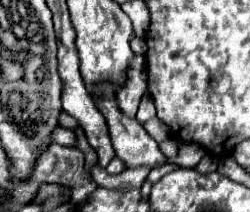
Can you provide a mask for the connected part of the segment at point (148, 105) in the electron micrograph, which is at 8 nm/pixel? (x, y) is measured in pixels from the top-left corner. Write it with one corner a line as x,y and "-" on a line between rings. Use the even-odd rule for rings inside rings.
145,94
139,104
138,111
136,114
136,119
141,123
145,123
152,118
153,114
156,113
155,106
153,104
152,98
149,94

